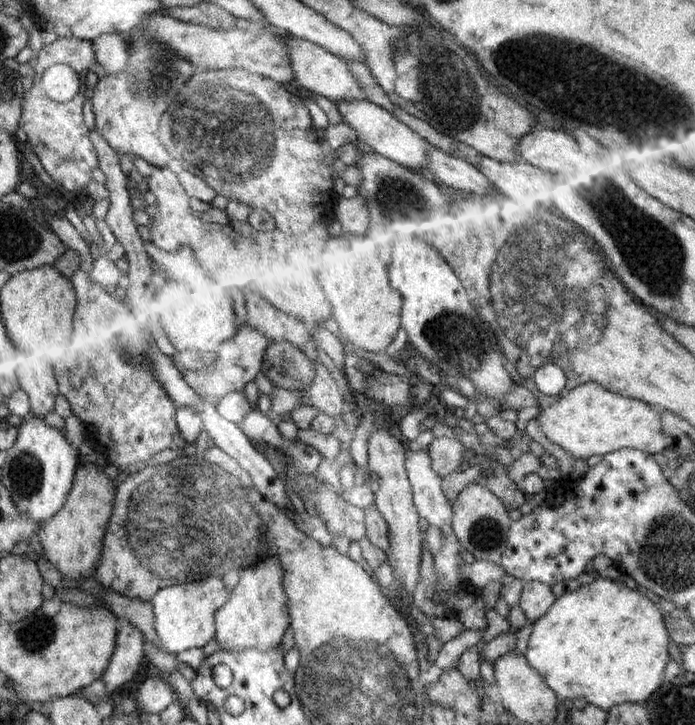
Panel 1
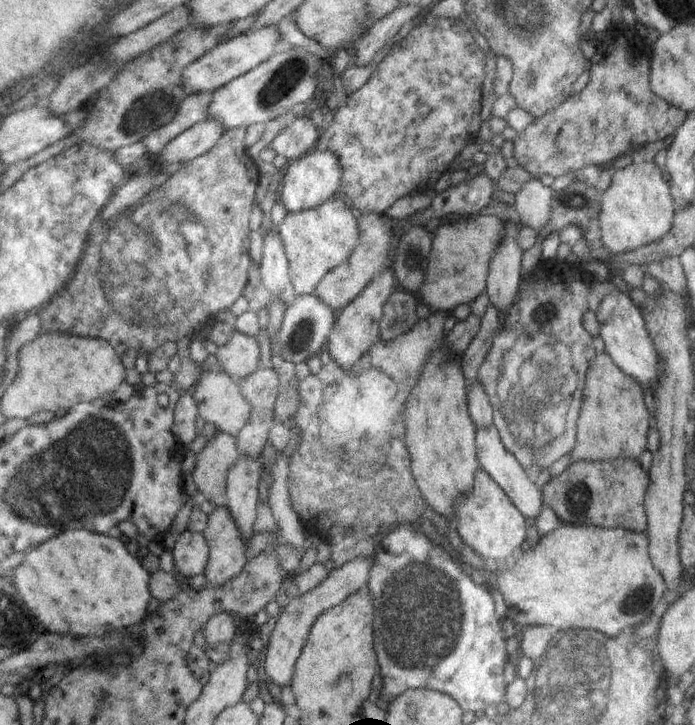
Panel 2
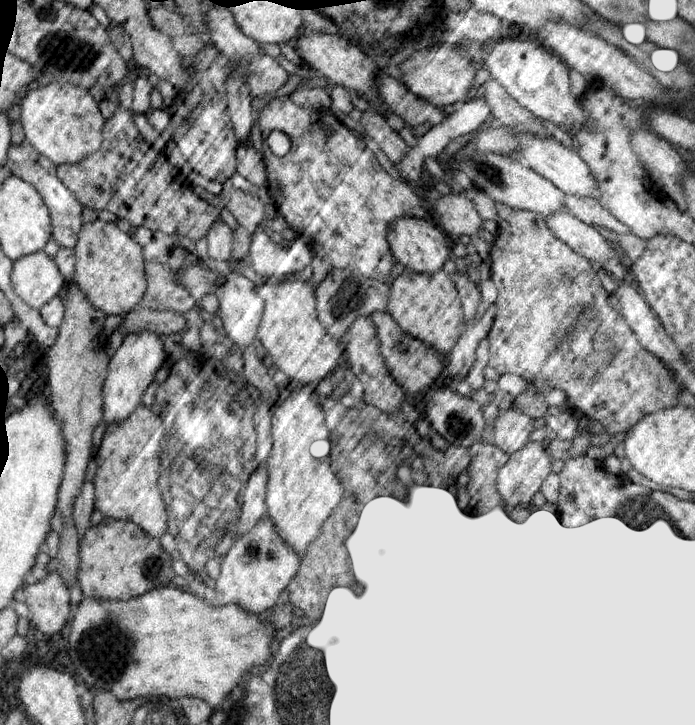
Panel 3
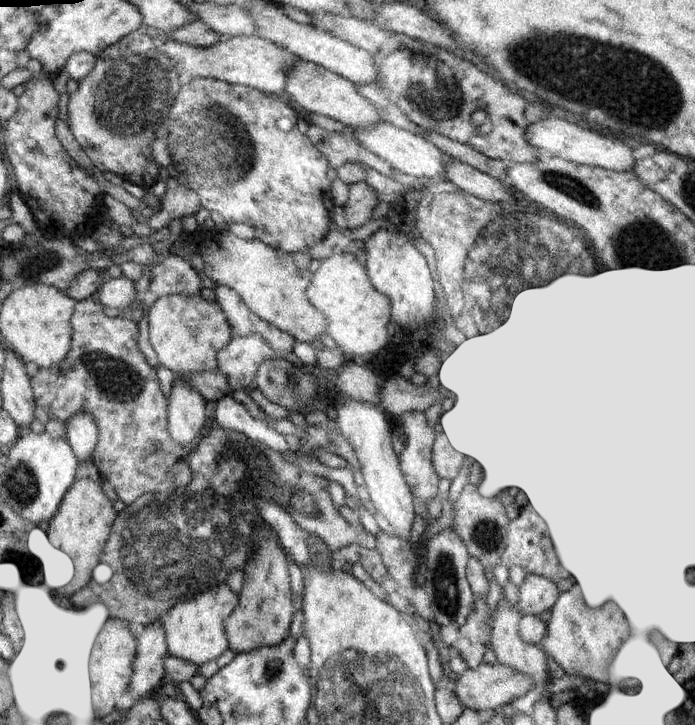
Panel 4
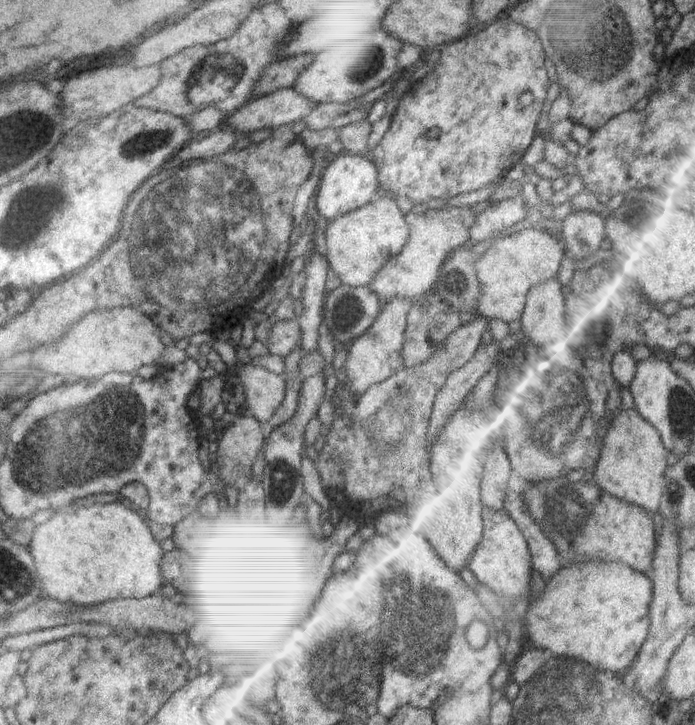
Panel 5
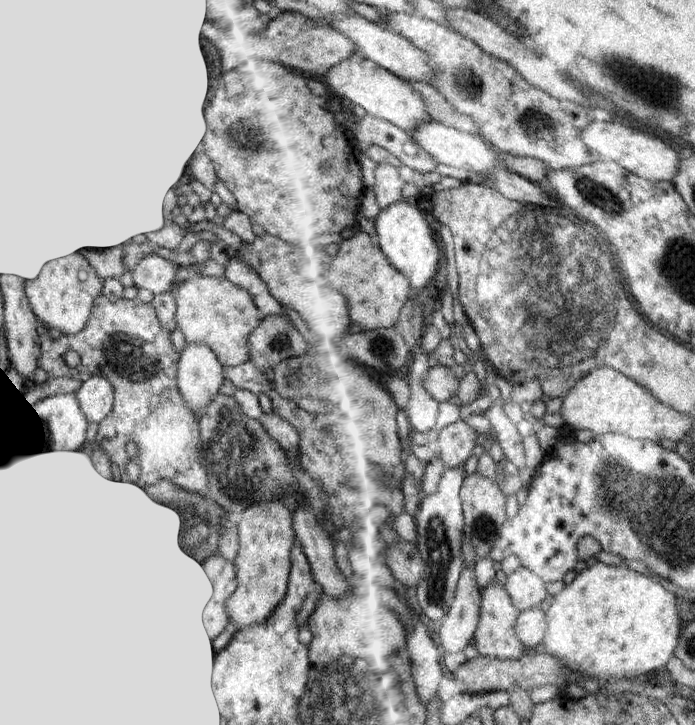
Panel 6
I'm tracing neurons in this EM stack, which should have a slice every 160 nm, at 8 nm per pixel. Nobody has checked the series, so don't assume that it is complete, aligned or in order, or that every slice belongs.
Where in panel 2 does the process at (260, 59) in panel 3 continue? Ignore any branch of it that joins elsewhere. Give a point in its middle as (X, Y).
(532, 19)

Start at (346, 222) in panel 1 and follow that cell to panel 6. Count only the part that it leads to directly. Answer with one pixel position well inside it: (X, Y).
(388, 191)

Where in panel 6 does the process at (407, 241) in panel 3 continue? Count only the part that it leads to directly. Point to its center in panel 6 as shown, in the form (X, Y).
(402, 232)

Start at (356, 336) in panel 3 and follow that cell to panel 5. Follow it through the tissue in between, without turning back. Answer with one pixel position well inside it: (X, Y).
(377, 355)

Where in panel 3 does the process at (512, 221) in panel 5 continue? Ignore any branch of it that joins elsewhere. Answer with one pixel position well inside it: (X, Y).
(272, 260)

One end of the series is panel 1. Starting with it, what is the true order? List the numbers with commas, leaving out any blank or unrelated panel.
1, 4, 6, 5, 2, 3

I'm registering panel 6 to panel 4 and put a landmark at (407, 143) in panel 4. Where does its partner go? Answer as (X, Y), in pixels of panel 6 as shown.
(430, 133)

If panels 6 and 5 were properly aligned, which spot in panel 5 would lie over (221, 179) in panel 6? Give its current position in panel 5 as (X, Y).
(537, 138)

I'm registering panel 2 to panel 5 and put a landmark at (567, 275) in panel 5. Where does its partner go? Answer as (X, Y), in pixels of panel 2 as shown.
(531, 260)

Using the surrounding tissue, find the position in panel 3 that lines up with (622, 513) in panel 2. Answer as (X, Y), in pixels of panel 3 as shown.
(107, 580)

